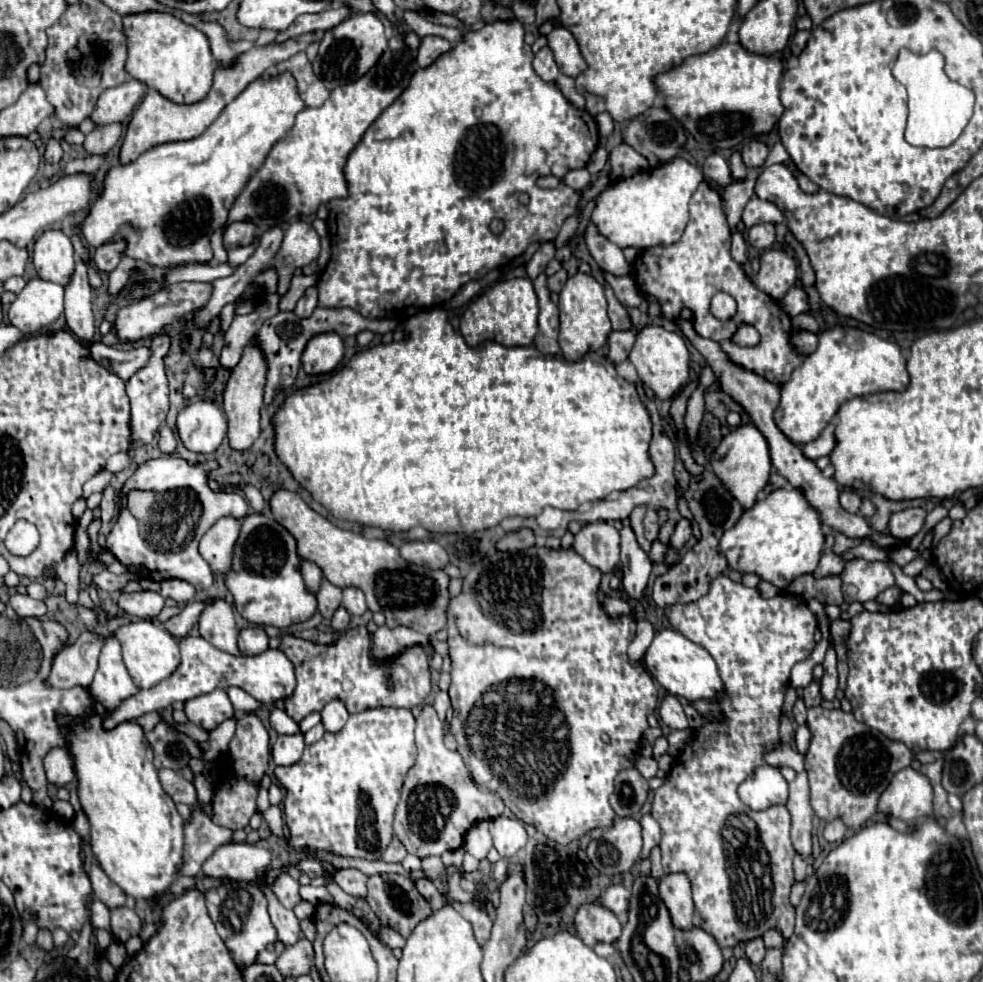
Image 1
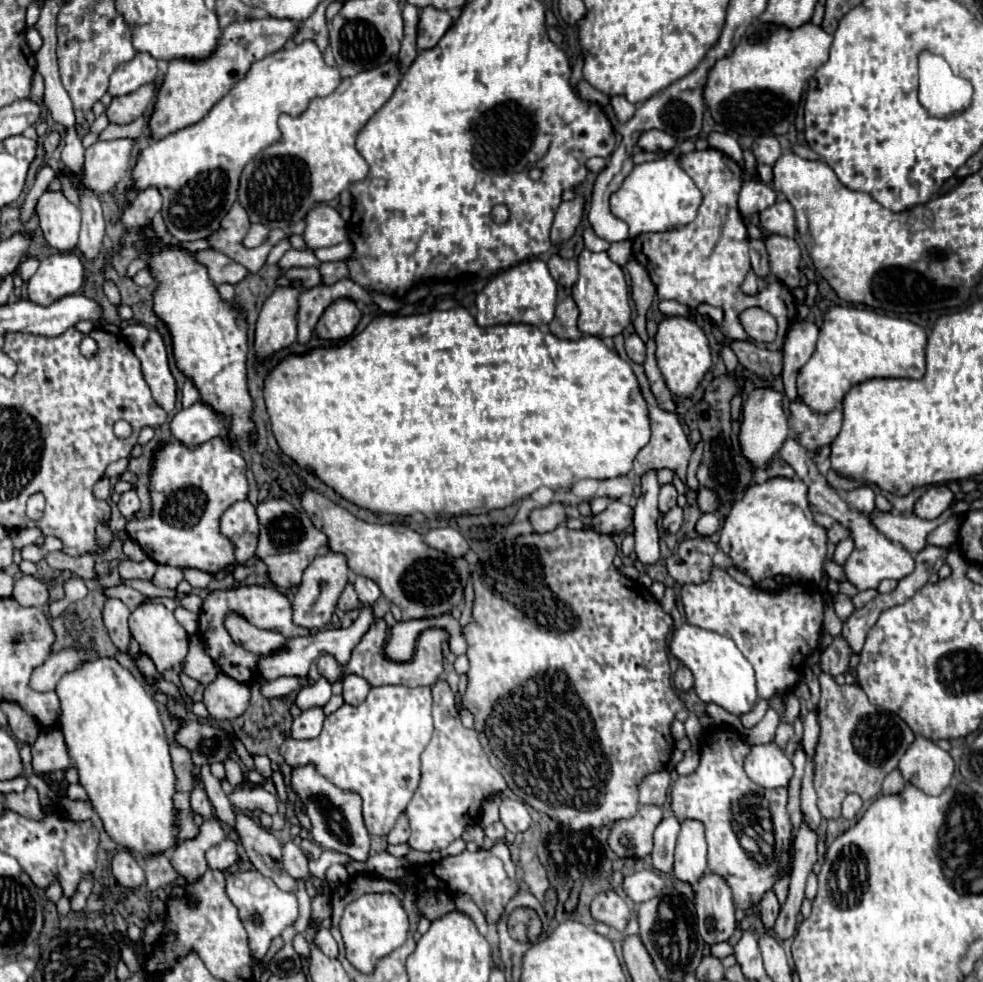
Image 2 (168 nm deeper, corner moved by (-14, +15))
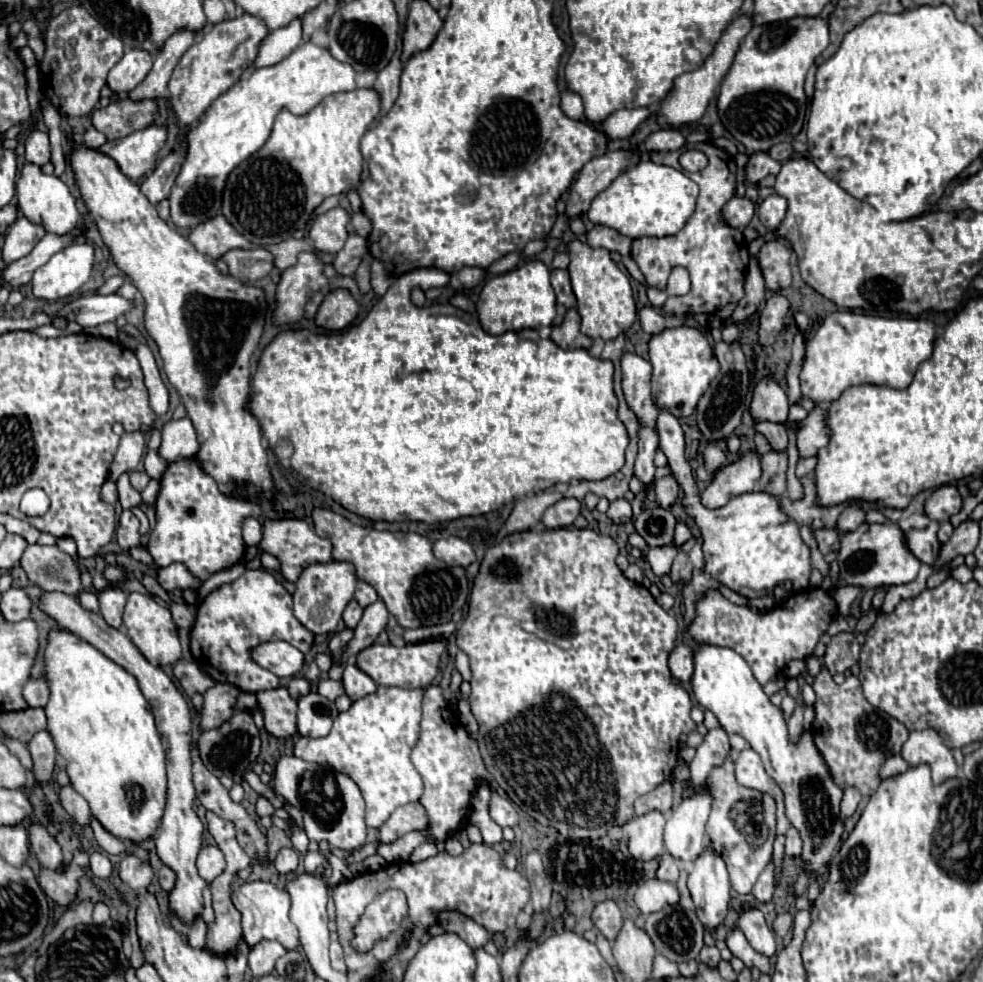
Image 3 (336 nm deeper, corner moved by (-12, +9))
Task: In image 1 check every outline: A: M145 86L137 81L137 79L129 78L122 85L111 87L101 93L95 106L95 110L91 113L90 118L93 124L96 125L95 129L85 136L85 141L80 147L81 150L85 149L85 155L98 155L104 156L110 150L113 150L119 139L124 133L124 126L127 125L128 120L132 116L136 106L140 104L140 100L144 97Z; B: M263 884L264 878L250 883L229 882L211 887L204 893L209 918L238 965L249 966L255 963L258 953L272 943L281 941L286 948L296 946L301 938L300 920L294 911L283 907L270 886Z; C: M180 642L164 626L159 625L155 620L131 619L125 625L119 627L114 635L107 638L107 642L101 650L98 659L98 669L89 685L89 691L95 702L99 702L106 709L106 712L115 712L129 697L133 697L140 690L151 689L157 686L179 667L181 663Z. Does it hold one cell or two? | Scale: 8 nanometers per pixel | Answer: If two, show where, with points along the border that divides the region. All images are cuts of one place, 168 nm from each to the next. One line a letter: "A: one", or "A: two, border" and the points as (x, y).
A: two, border (96, 126), (108, 125), (111, 122), (118, 122), (123, 126)
B: two, border (253, 882), (262, 888), (267, 901), (267, 912), (278, 940)
C: two, border (114, 635), (119, 643), (122, 661), (139, 690)

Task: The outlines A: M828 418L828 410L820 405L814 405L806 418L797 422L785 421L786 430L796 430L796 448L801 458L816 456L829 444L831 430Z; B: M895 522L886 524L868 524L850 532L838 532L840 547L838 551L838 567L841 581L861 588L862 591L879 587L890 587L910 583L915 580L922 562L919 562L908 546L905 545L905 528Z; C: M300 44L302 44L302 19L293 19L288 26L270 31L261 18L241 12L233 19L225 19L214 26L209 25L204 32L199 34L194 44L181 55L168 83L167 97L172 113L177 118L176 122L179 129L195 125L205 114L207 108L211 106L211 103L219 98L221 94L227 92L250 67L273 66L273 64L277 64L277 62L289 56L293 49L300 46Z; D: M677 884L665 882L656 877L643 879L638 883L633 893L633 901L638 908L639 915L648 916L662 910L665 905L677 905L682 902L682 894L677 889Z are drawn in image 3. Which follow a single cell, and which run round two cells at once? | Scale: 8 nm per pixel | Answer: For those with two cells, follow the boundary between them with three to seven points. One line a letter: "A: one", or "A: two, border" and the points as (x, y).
A: one
B: one
C: two, border (270, 31), (260, 42), (257, 55), (252, 63), (253, 66)
D: one

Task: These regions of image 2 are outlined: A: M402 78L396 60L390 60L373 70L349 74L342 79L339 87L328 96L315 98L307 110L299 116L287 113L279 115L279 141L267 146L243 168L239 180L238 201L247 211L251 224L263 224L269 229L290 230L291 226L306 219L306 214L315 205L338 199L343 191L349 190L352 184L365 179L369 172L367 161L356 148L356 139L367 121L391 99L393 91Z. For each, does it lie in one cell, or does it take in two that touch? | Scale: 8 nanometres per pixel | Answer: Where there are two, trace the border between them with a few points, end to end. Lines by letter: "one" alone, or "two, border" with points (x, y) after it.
A: one

